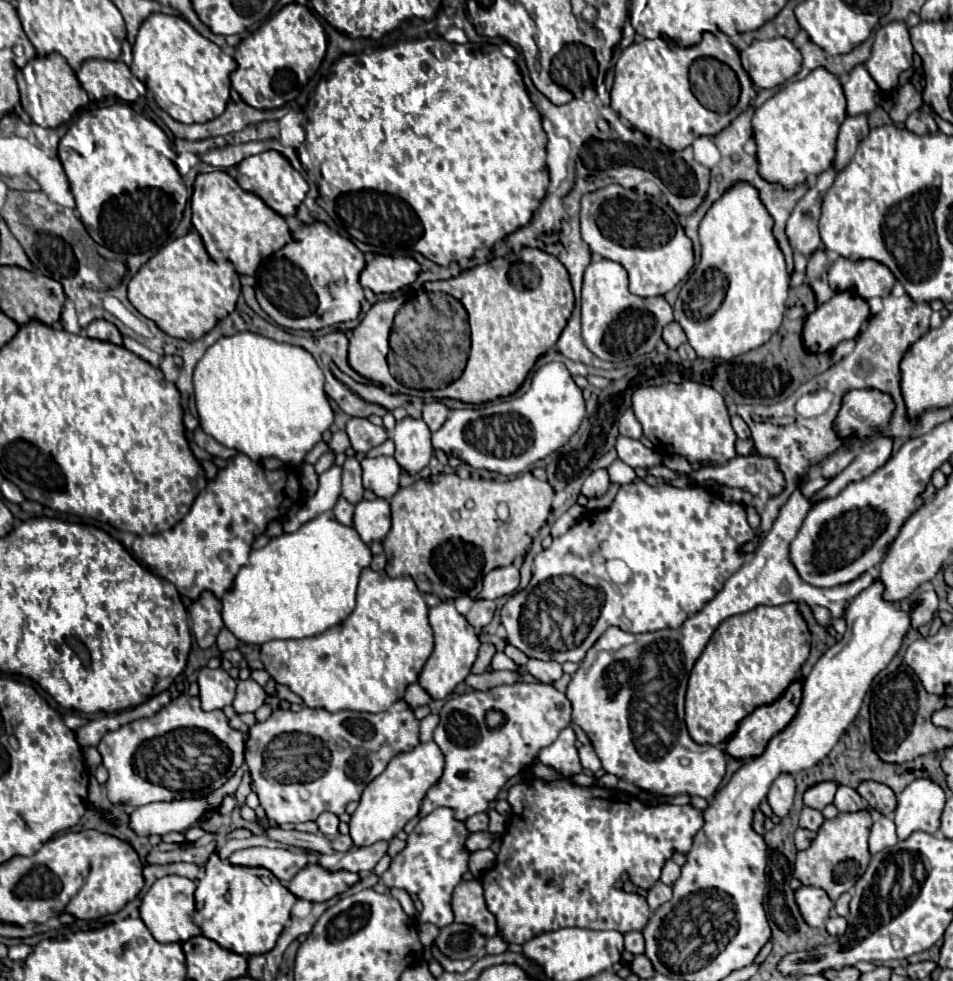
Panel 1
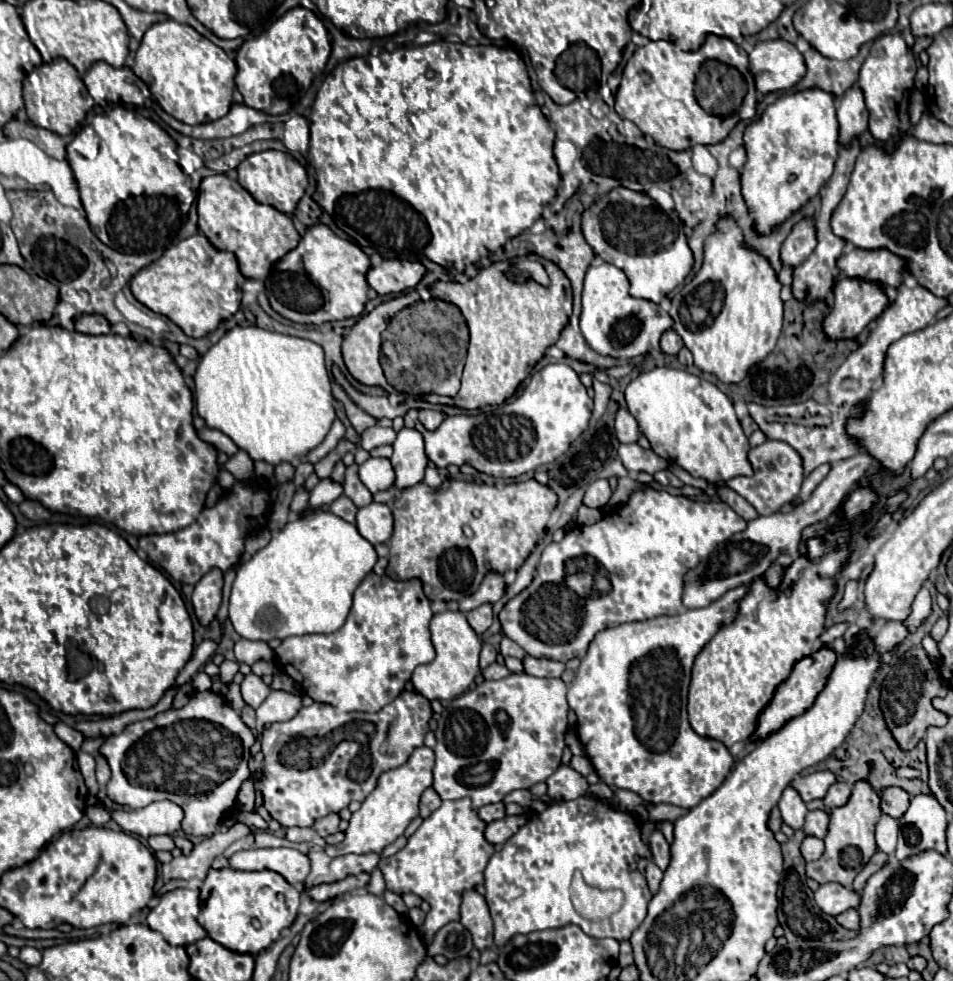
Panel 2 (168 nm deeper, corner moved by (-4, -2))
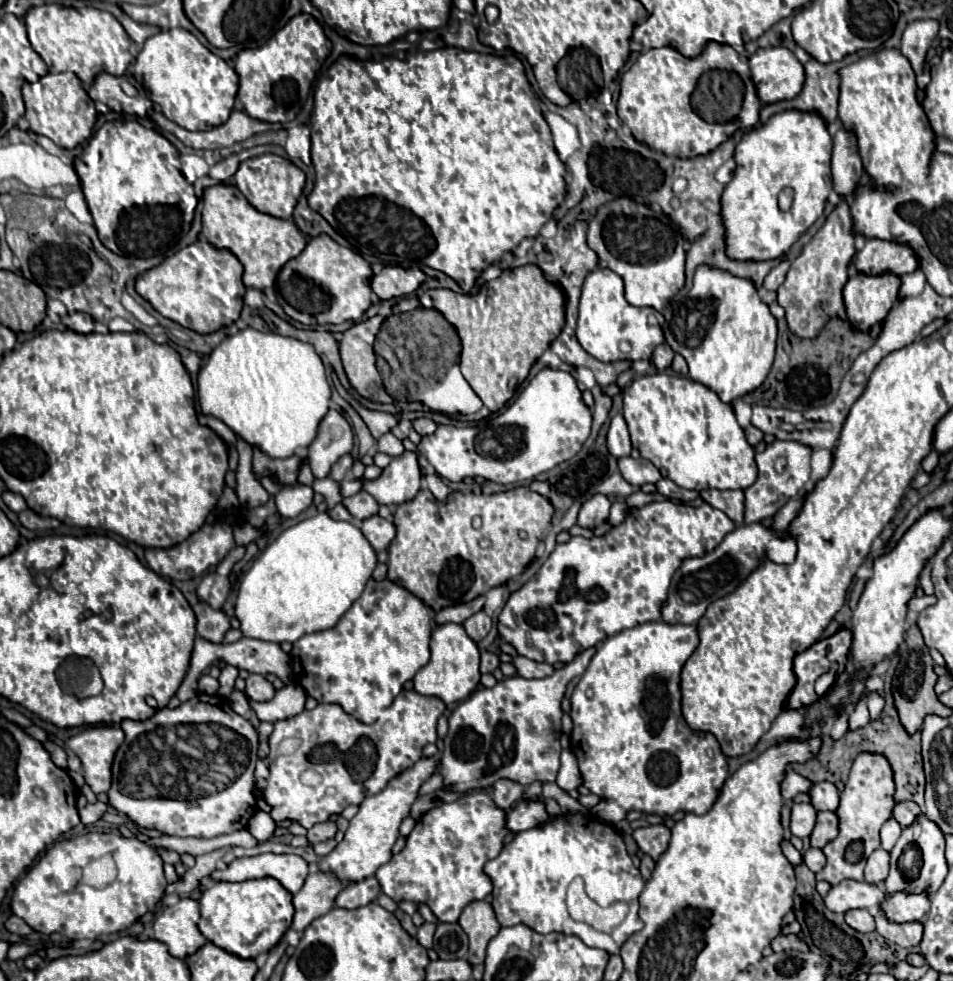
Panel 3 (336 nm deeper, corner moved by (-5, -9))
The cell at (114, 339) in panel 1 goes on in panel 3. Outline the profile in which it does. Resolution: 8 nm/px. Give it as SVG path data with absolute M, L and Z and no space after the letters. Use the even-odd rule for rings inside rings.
M72 313L61 317L62 323L76 333L94 333L94 319L88 313Z

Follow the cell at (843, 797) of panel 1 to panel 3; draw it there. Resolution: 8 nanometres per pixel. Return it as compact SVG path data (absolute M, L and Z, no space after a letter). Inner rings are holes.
M822 781L814 785L814 791L810 791L810 799L816 811L836 811L840 803L840 793L832 783Z

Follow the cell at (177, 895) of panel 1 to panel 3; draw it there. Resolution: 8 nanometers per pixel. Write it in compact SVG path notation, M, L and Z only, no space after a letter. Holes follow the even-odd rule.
M186 897L176 905L166 907L154 921L154 939L162 941L168 947L170 955L178 959L192 955L206 943L206 937L196 927L200 919L198 907L200 905L196 899Z

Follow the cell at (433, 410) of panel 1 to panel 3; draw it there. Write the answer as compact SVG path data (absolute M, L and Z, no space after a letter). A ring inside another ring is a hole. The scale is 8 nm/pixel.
M420 417L420 419L416 419L412 425L414 425L414 429L416 429L418 435L432 435L432 433L436 431L436 427L438 427L438 425L436 425L432 419L428 419L428 417Z

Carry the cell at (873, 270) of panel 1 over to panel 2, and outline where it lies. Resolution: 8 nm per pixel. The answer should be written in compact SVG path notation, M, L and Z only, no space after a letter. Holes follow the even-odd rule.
M851 248L837 260L837 266L851 278L875 280L883 286L895 286L895 288L903 284L903 278L907 274L905 260L901 260L901 256L893 256L893 252L889 252L887 248L879 250Z

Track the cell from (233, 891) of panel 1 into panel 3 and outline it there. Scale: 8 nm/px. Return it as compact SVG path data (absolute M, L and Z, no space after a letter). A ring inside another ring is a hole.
M250 879L250 881L242 881L242 883L216 883L214 887L206 889L200 897L200 921L198 921L198 929L200 933L214 945L218 945L220 949L234 953L242 959L256 959L260 953L270 951L288 931L288 927L292 925L292 917L294 917L294 905L292 905L292 893L286 891L278 879Z

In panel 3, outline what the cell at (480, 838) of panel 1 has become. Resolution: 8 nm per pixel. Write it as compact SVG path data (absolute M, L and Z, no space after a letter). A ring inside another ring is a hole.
M520 799L514 809L506 813L506 829L510 833L520 833L532 827L540 827L540 821L548 821L548 813L540 801L524 801Z

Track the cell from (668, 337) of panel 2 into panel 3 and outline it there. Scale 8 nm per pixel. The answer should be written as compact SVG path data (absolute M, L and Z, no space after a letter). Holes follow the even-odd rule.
M662 343L662 345L658 345L658 347L654 349L652 361L654 361L654 365L658 367L658 371L668 369L668 367L672 365L672 359L674 359L674 351L672 351L672 347L670 347L668 343Z

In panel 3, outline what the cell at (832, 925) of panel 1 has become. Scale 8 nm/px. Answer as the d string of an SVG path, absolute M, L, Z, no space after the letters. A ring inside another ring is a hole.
M854 909L854 911L848 911L846 913L846 923L860 931L860 933L868 933L868 931L874 931L874 917L866 911L866 909Z

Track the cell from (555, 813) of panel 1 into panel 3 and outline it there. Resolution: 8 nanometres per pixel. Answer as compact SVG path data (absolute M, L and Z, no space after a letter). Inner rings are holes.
M564 813L548 819L542 827L518 833L496 859L486 863L484 873L492 879L492 907L502 927L522 923L542 935L552 931L576 935L588 947L604 949L610 955L618 953L620 945L632 933L642 929L642 919L638 919L638 895L644 891L646 883L632 865L622 835L610 823L592 813ZM566 905L574 921L568 917ZM576 921L586 925L578 925Z

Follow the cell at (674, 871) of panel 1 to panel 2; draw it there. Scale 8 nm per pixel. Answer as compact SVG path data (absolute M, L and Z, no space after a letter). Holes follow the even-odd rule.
M653 830L651 832L651 836L649 836L649 850L651 850L653 862L661 870L665 870L667 864L669 864L669 844L667 844L667 840L665 840L661 830Z

